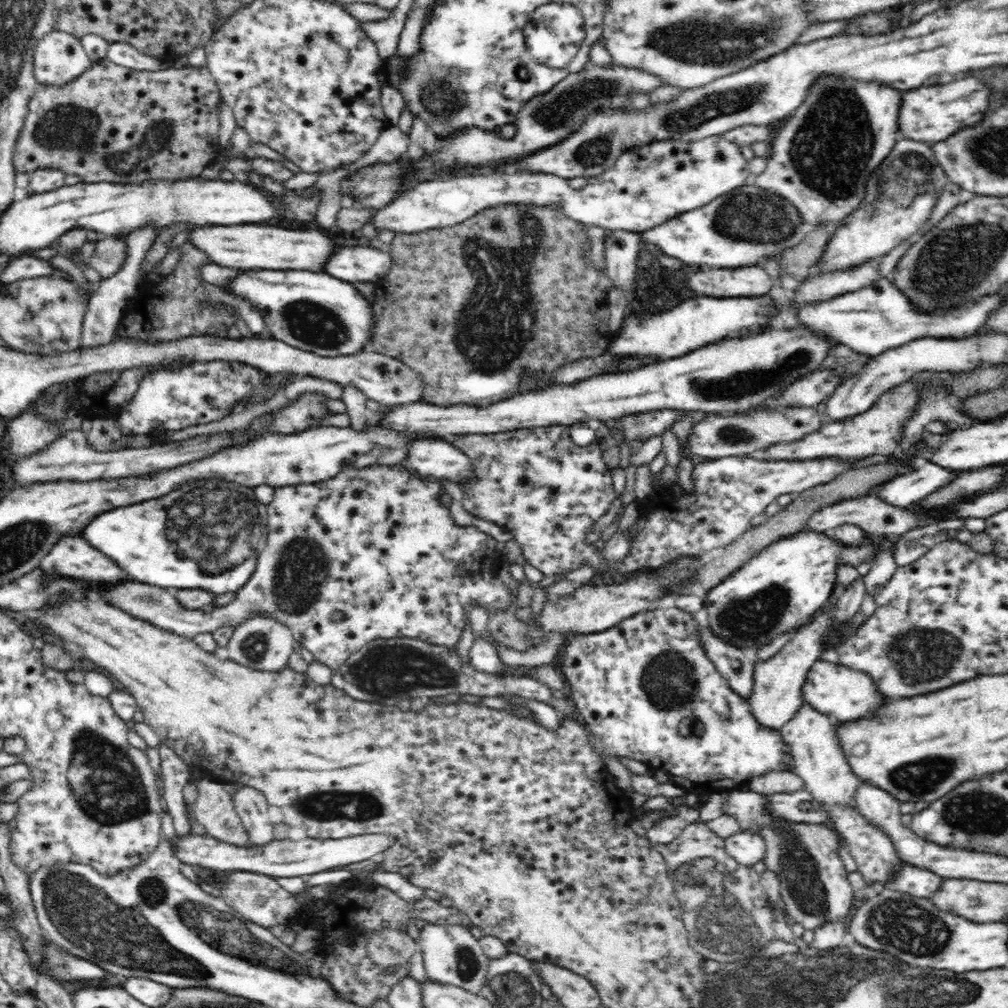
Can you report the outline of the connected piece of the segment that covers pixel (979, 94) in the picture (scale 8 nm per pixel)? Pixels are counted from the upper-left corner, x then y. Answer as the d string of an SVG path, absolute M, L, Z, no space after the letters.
M962 78L949 83L922 85L904 91L898 115L898 131L907 139L926 144L940 143L964 126L976 124L982 120L982 114L988 110L991 90L980 78Z

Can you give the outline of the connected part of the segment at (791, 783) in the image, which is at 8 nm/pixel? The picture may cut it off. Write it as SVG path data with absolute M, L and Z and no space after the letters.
M793 771L772 772L750 780L752 792L769 795L778 792L791 793L805 788L804 781Z

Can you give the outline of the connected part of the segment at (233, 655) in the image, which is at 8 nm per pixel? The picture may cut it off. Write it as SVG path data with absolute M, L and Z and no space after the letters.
M252 615L234 629L232 638L226 646L228 660L237 664L256 668L256 670L279 671L288 667L288 660L294 651L295 637L289 626L281 624L266 615Z

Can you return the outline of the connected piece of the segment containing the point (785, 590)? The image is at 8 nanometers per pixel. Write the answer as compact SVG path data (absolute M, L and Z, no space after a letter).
M800 531L790 535L790 538L782 538L765 546L743 567L728 575L706 593L703 607L708 614L708 628L716 637L738 649L752 648L753 645L760 648L769 644L776 636L794 631L796 627L804 625L812 614L827 604L837 582L838 565L856 567L864 561L873 562L884 537L873 535L870 539L862 538L860 544L856 546L844 546L825 533Z

